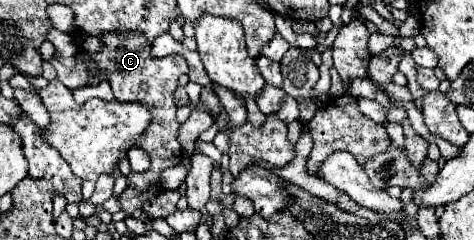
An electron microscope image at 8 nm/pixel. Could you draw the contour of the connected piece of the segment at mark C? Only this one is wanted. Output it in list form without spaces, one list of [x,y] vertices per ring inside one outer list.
[[[105,33],[101,35],[101,51],[87,57],[89,61],[97,63],[99,69],[99,81],[107,81],[113,89],[115,101],[137,101],[145,105],[151,111],[151,125],[145,133],[137,137],[137,147],[147,151],[151,157],[151,166],[148,172],[133,173],[127,176],[129,185],[137,187],[139,191],[147,189],[153,181],[159,181],[159,171],[167,167],[175,167],[181,163],[181,145],[177,141],[179,123],[175,121],[177,105],[173,101],[173,91],[177,89],[177,79],[187,73],[187,61],[183,55],[171,55],[171,57],[153,57],[149,39],[141,33]]]

